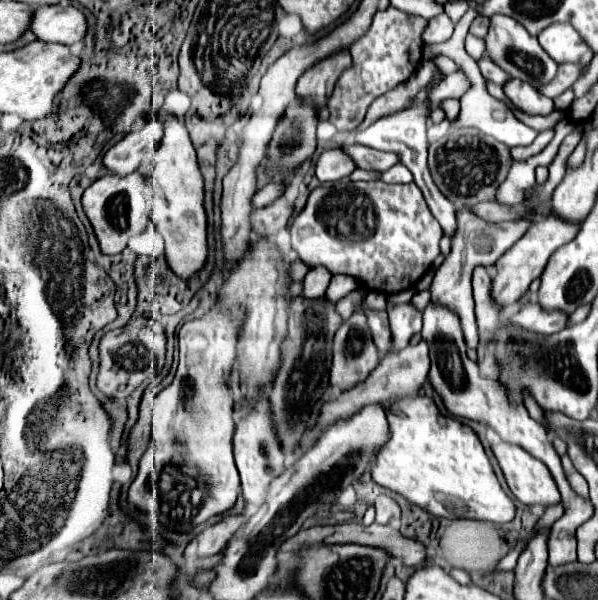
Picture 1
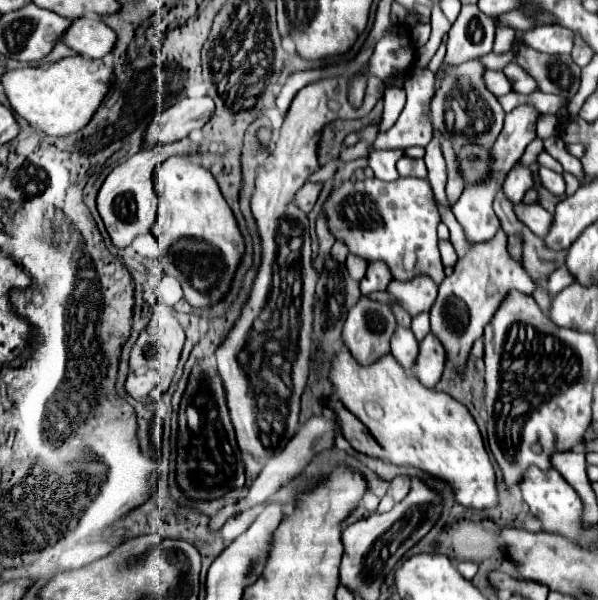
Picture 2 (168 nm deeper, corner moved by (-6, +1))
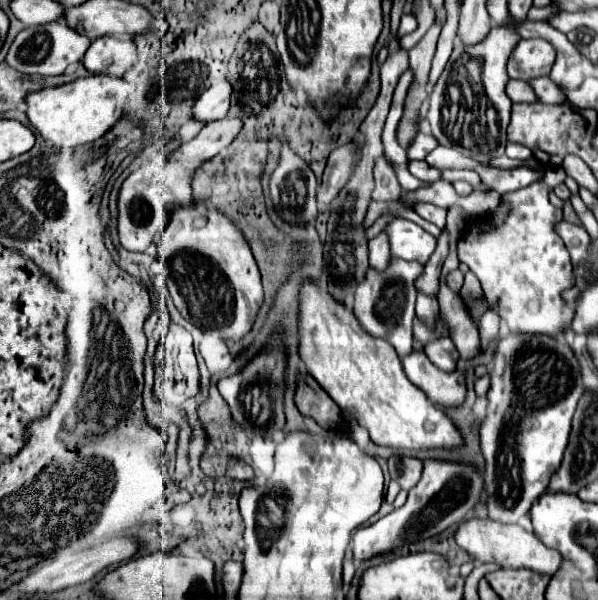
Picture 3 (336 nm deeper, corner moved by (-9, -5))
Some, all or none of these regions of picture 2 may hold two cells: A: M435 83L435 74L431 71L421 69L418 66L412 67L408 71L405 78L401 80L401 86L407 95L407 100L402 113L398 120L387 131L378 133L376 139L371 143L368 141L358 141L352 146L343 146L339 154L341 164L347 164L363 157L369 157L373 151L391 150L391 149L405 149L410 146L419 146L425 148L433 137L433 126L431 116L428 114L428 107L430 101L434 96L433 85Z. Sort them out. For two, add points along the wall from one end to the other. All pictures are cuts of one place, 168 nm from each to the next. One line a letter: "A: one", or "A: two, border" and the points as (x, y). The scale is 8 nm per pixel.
A: one

